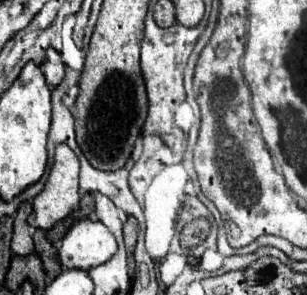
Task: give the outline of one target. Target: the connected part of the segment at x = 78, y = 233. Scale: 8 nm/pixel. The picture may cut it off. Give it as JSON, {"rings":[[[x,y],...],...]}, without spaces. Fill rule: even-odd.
{"rings":[[[80,219],[60,241],[58,253],[62,267],[90,269],[106,263],[116,253],[116,239],[104,223]]]}

